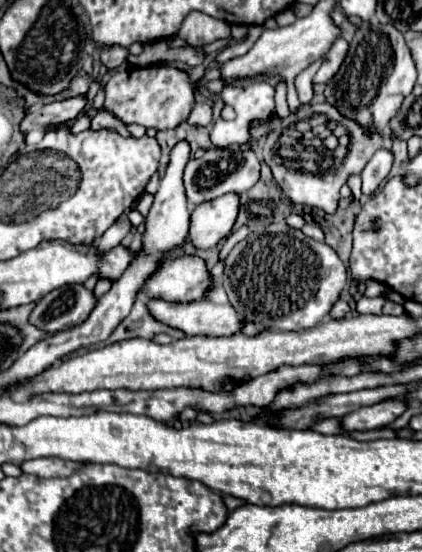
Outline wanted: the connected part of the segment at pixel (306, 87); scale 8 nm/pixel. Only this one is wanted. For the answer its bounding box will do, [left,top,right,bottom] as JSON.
[295,60,321,104]

